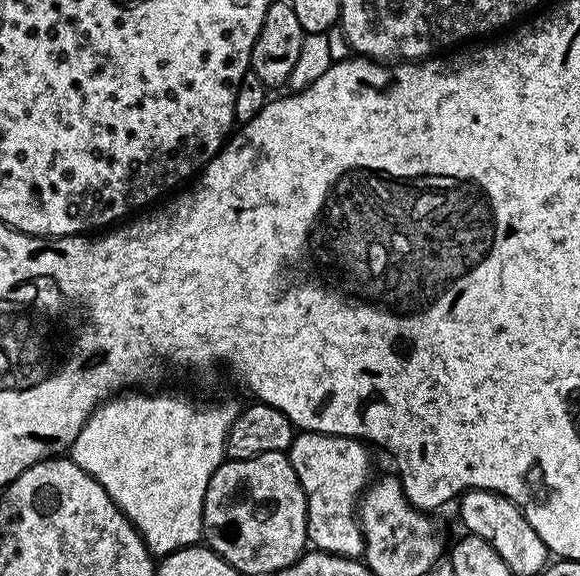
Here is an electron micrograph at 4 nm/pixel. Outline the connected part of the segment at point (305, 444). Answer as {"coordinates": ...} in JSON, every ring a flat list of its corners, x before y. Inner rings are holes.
{"coordinates":[[295,433,288,453,306,493,306,536,313,549,338,554,341,558,363,557,362,526,358,523,356,507,372,478,370,454,365,448,353,436]]}

